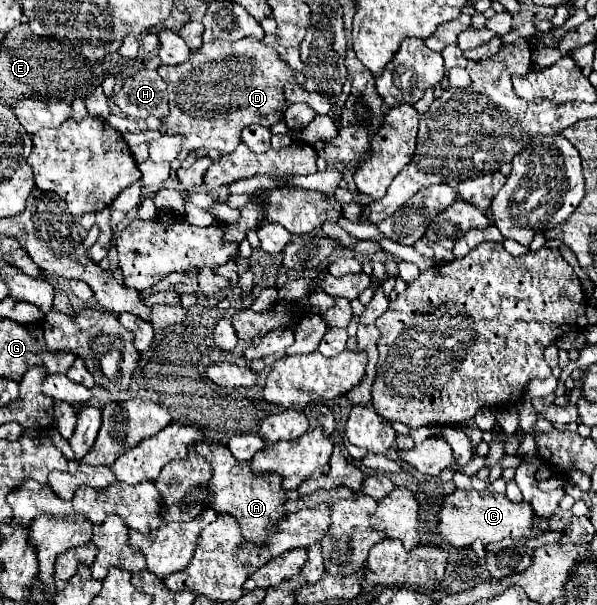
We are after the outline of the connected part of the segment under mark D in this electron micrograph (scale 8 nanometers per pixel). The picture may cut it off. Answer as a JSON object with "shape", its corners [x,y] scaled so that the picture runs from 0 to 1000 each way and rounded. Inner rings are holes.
{"shape":[[[409,61],[392,71],[369,68],[369,64],[352,74],[342,71],[335,84],[318,88],[318,98],[312,104],[295,107],[295,111],[271,107],[265,114],[265,121],[278,134],[281,154],[285,154],[285,187],[275,197],[278,213],[285,223],[308,226],[308,236],[305,236],[305,246],[298,256],[302,266],[308,266],[315,260],[315,253],[322,253],[328,246],[348,246],[348,250],[362,246],[372,256],[389,253],[395,246],[395,240],[402,236],[405,217],[415,207],[436,203],[442,210],[452,210],[462,200],[469,200],[479,183],[476,140],[496,137],[492,117],[482,111],[482,104],[476,104],[469,98],[469,91],[462,91],[462,84],[456,84],[456,78],[446,78],[439,68],[422,64],[422,61]]]}

